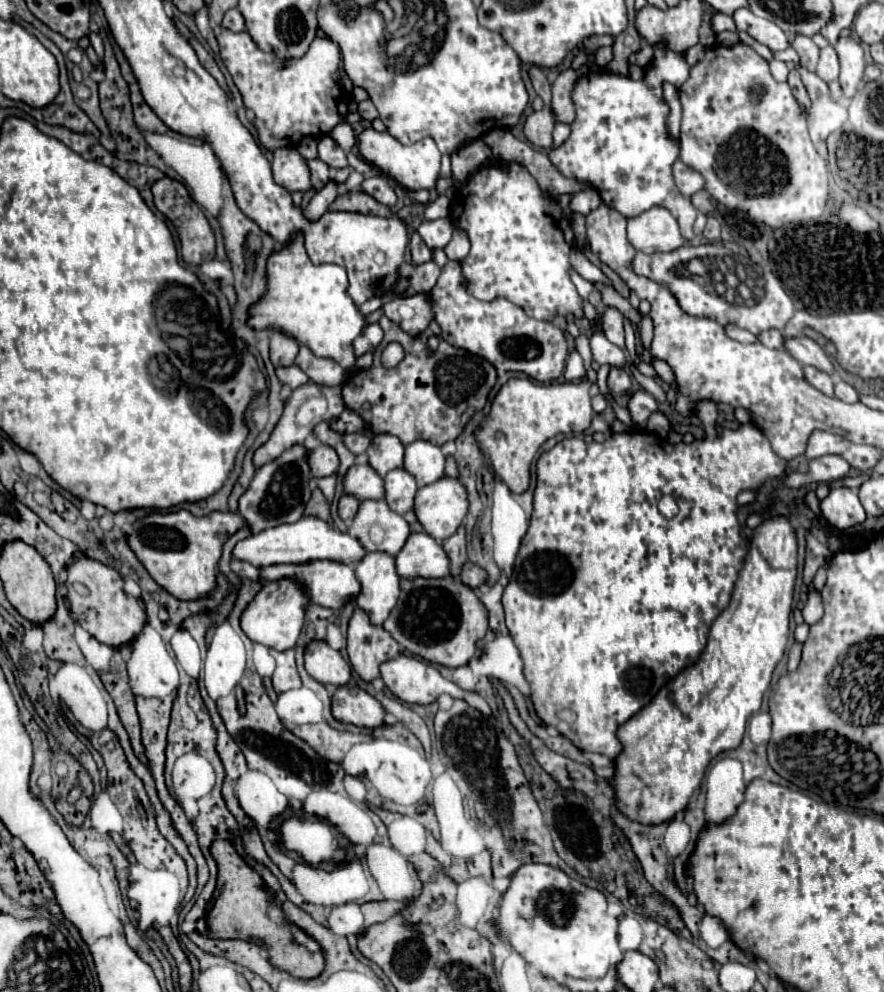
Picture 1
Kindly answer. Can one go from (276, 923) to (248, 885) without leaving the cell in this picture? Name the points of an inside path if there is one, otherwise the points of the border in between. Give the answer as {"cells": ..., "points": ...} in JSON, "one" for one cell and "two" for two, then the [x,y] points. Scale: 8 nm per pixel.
{"cells":"one","points":[[267,923]]}

